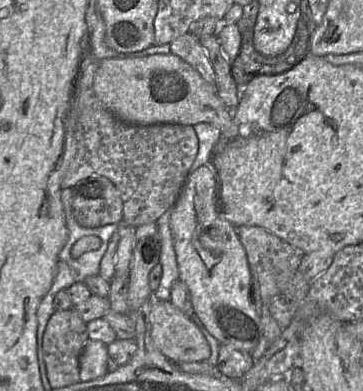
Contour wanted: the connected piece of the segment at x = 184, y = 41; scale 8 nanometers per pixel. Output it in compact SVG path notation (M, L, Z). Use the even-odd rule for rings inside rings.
M187 32L170 43L171 53L191 65L201 77L216 87L216 74L199 38Z

